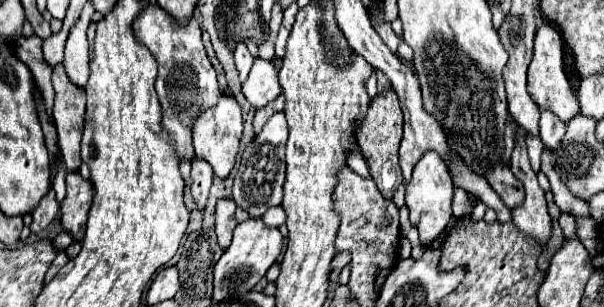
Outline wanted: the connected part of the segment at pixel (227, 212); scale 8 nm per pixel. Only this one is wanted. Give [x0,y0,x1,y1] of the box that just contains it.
[215,197,237,249]

